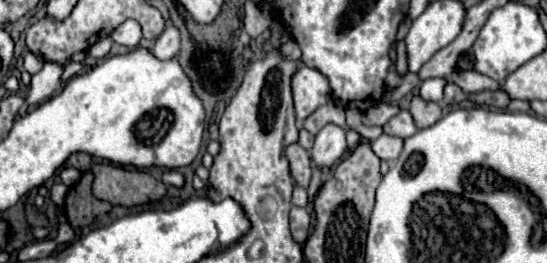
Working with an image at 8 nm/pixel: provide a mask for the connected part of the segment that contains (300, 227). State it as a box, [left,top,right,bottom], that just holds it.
[290,207,310,245]

